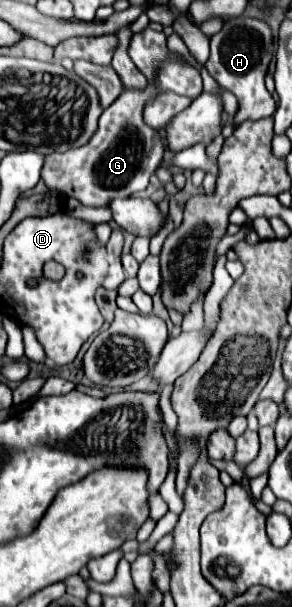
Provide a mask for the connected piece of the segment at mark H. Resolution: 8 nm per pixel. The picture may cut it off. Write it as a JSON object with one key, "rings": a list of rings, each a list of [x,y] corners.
{"rings":[[[231,18],[223,24],[223,30],[211,38],[211,56],[207,60],[207,72],[225,90],[231,90],[239,100],[235,124],[243,120],[259,120],[275,112],[275,100],[265,88],[265,74],[273,60],[275,42],[271,26],[259,18]]]}

